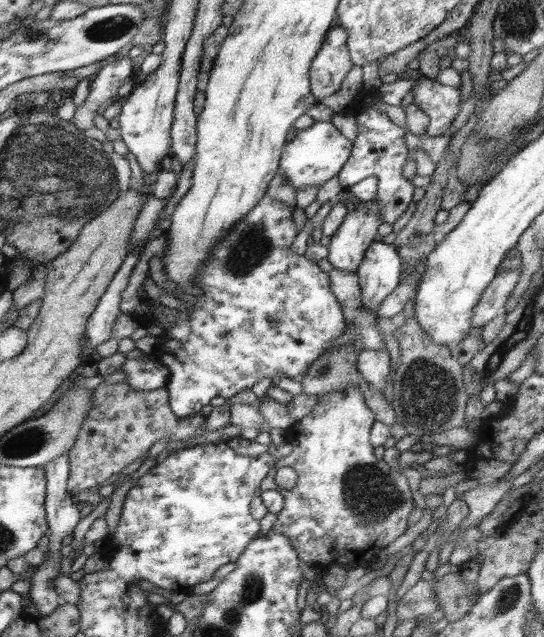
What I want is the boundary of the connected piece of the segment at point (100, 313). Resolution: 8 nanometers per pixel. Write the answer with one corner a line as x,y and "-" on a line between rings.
145,243
139,244
121,265
112,283
109,284
107,291
101,296
100,303
91,315
88,321
87,332
89,336
89,345
86,345
87,351
90,351
92,360
96,358
96,347
107,341
113,331
113,325
117,317
121,315
120,305
122,302
122,293
127,289
129,274
135,270
135,264
139,264
140,253

